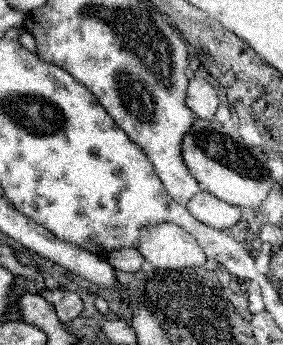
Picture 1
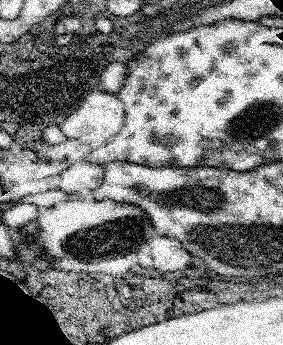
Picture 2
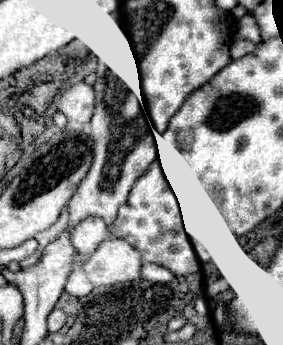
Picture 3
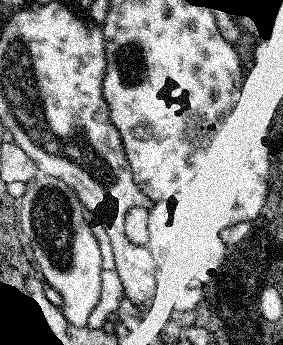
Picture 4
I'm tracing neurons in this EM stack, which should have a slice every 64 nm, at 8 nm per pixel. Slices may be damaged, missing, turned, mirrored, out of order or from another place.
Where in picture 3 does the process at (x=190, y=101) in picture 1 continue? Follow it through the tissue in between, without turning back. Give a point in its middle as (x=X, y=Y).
(x=77, y=104)

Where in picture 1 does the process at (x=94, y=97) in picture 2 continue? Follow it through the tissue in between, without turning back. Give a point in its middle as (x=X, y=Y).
(x=168, y=246)

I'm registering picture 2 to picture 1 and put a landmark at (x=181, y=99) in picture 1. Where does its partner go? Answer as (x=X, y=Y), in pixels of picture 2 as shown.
(x=182, y=235)

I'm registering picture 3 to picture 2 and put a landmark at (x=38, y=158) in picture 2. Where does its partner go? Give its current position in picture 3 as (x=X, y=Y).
(x=54, y=278)

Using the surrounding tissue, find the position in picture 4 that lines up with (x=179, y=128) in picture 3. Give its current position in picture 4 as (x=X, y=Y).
(x=117, y=104)

